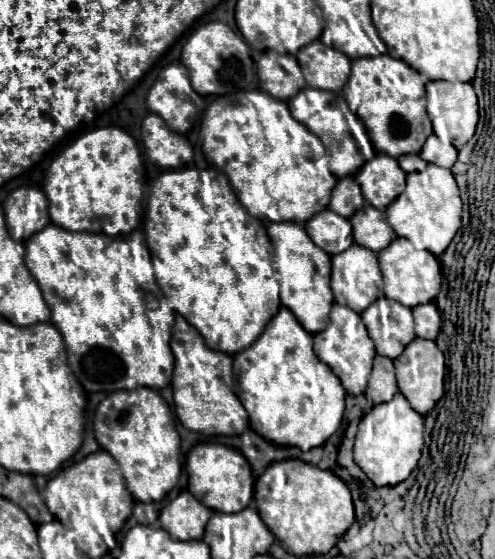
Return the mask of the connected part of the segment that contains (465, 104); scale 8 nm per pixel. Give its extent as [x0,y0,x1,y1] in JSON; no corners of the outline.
[426,80,478,148]

